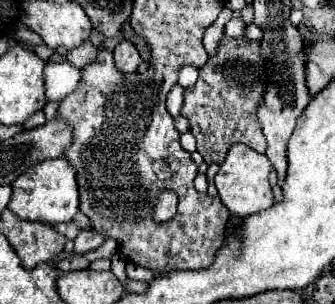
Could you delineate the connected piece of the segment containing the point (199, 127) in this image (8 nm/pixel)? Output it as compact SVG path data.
M222 38L214 58L200 68L198 82L184 92L182 116L190 122L190 132L196 136L198 152L204 156L206 164L222 162L232 144L246 144L252 150L264 154L266 142L256 120L256 108L264 94L264 70L256 48L260 42L250 42L240 38Z

